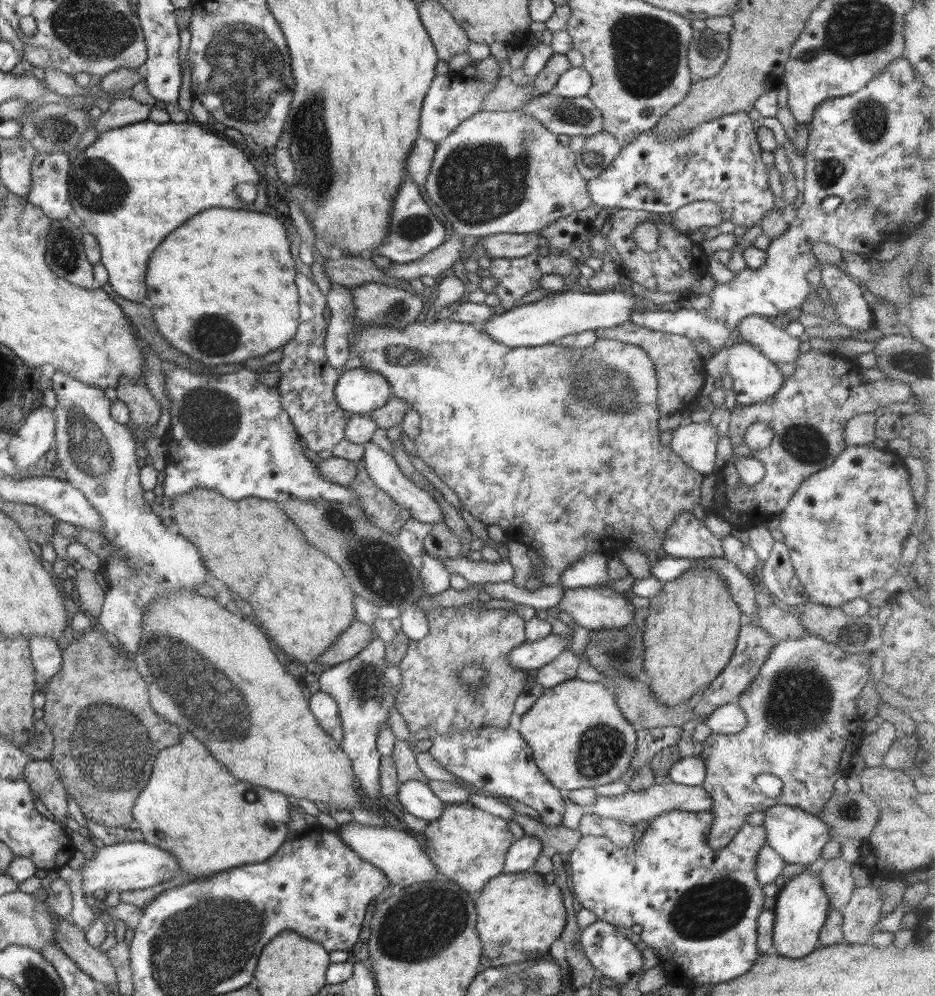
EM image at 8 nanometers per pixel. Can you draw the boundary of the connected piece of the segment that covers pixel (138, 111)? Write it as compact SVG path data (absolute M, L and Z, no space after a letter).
M131 97L112 99L109 108L103 111L99 118L94 121L94 127L99 134L115 127L148 120L148 114L152 108L152 106L132 100Z

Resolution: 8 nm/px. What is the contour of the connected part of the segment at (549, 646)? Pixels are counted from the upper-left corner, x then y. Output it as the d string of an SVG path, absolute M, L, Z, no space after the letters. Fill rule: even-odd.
M549 633L545 638L536 640L535 642L527 642L515 646L513 650L509 650L507 661L509 665L524 672L533 668L541 668L547 662L551 662L557 654L561 654L563 650L568 649L567 639Z

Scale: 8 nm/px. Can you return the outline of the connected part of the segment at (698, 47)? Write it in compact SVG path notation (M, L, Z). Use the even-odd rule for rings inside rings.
M695 29L687 44L687 68L691 82L715 76L727 60L730 41L724 34L709 30Z

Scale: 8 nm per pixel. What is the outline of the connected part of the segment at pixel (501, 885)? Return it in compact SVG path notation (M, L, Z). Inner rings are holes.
M533 871L499 873L491 880L487 880L480 892L481 896L475 900L475 910L477 910L475 930L481 940L481 964L485 968L497 968L533 958L543 958L549 950L549 944L558 938L566 924L566 911L559 887L539 873Z

